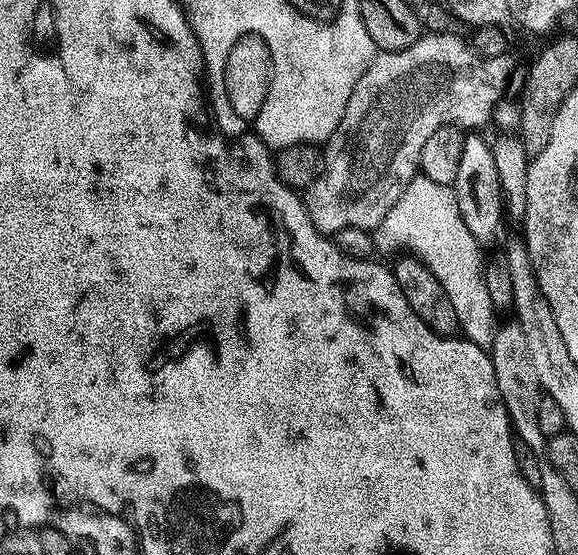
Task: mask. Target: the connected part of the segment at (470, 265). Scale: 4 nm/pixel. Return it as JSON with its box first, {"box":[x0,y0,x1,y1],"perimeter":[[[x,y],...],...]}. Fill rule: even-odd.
{"box":[379,174,499,349],"perimeter":[[[417,174],[399,199],[381,222],[379,239],[389,247],[410,247],[418,258],[439,277],[443,293],[455,309],[460,334],[475,345],[486,349],[492,347],[499,326],[491,293],[487,293],[485,264],[482,244],[471,237],[471,229],[459,213],[457,192],[453,187],[439,185],[423,174]]]}

